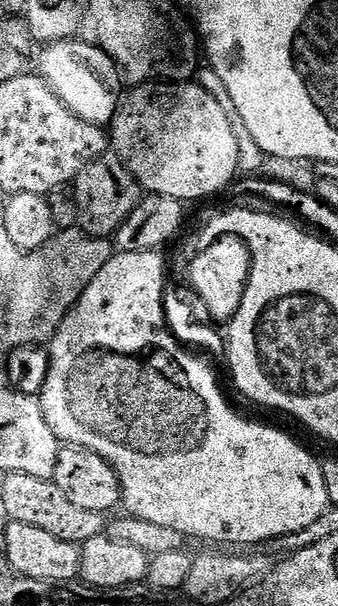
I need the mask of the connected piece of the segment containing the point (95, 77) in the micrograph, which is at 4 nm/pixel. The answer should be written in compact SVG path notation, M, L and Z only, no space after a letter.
M83 42L72 43L47 45L40 56L39 75L73 115L90 124L111 125L116 116L118 97L121 95L120 70L110 57L94 46Z

